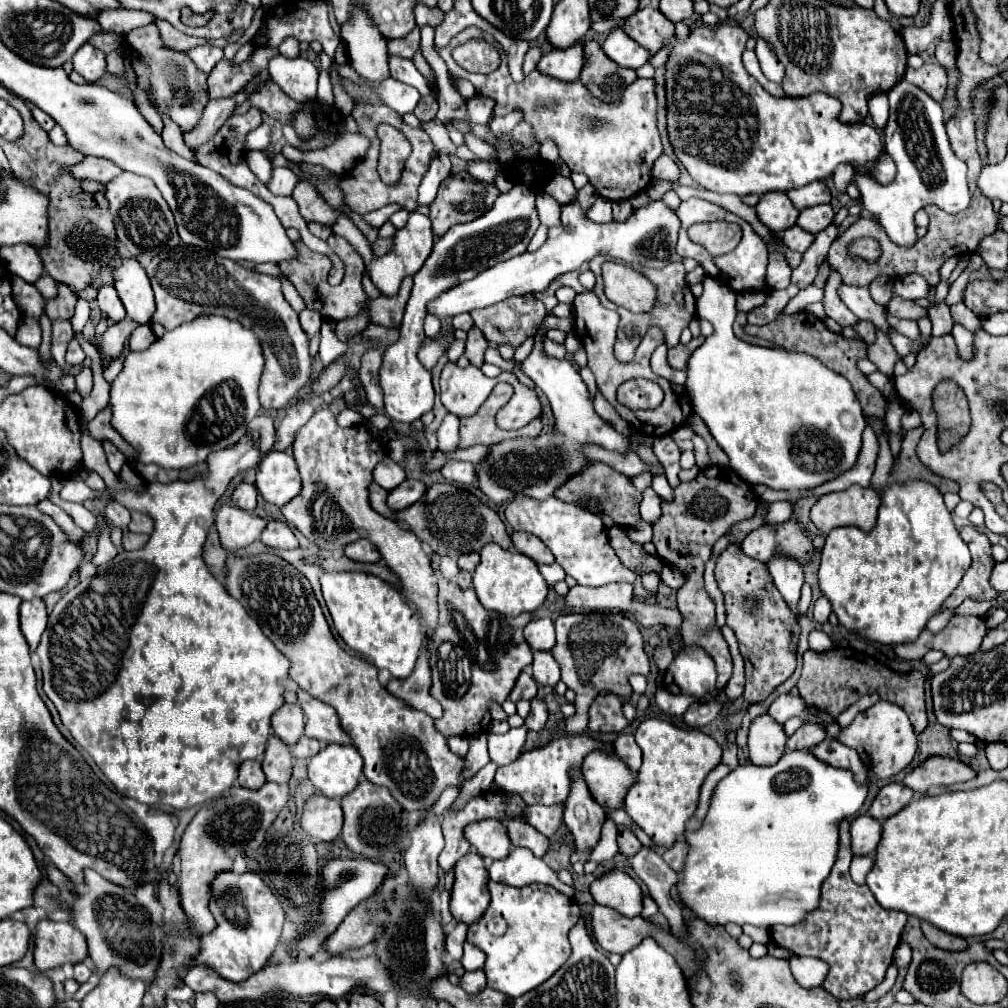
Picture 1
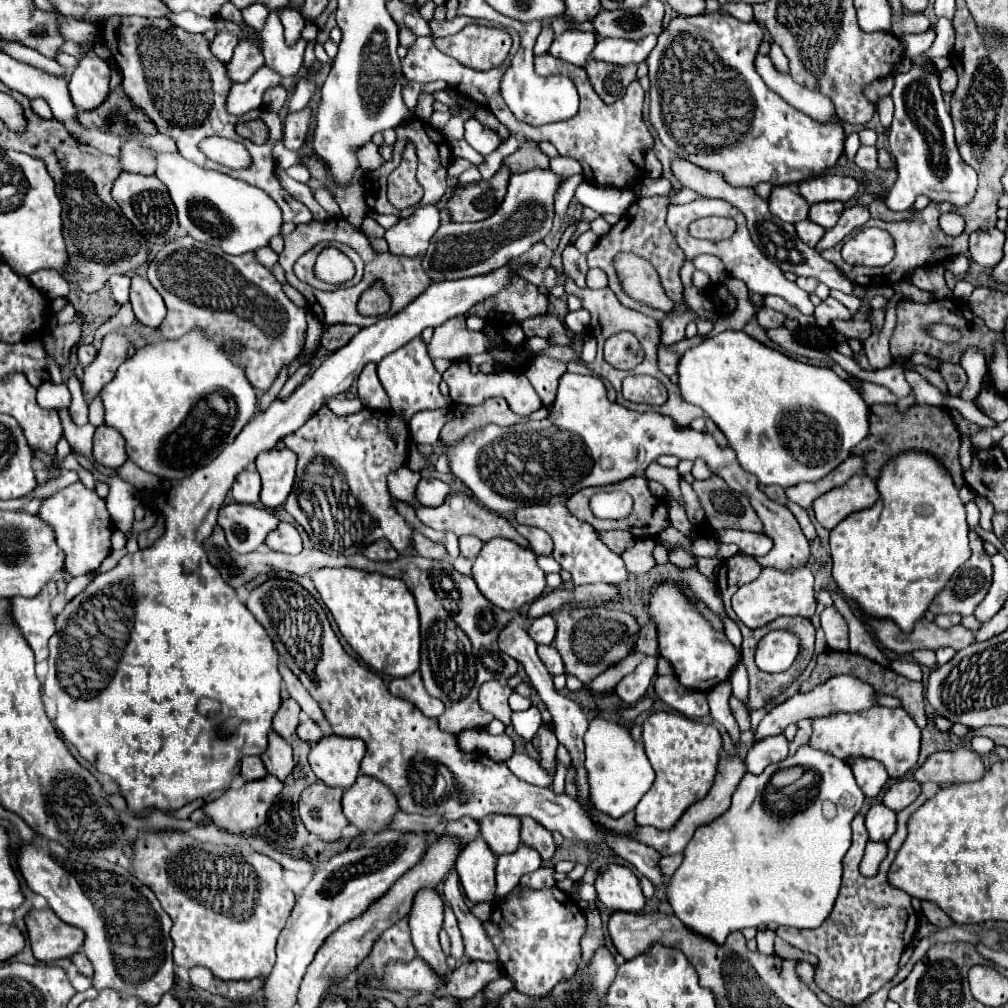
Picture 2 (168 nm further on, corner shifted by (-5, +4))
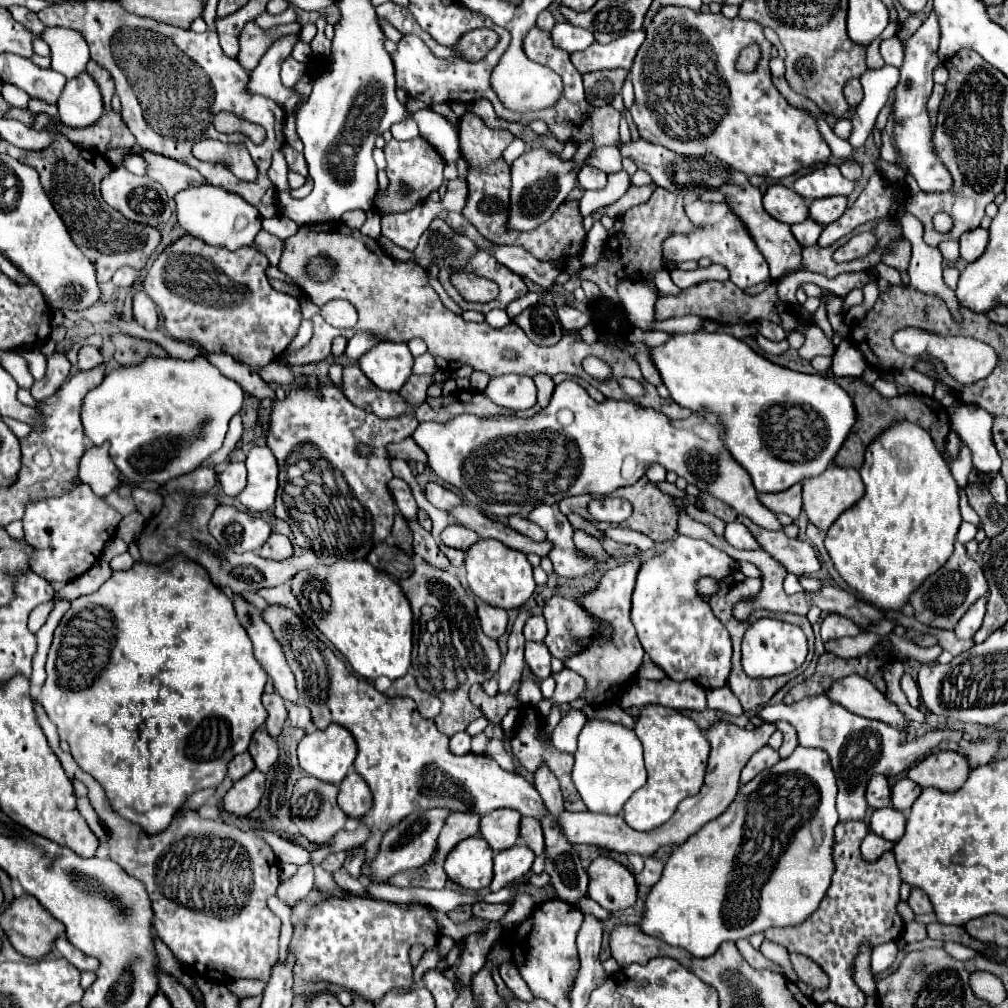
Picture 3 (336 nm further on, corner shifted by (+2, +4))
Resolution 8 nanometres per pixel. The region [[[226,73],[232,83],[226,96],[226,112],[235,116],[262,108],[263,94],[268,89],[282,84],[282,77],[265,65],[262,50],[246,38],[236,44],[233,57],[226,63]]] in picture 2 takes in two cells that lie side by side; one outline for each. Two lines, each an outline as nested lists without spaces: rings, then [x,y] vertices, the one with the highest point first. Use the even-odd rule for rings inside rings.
[[[244,38],[236,44],[233,57],[226,63],[226,73],[231,83],[248,82],[263,66],[265,60],[262,50]]]
[[[263,66],[253,74],[248,82],[232,83],[226,96],[226,112],[235,116],[247,114],[249,111],[262,108],[264,93],[277,85],[281,85],[282,77],[267,66]]]

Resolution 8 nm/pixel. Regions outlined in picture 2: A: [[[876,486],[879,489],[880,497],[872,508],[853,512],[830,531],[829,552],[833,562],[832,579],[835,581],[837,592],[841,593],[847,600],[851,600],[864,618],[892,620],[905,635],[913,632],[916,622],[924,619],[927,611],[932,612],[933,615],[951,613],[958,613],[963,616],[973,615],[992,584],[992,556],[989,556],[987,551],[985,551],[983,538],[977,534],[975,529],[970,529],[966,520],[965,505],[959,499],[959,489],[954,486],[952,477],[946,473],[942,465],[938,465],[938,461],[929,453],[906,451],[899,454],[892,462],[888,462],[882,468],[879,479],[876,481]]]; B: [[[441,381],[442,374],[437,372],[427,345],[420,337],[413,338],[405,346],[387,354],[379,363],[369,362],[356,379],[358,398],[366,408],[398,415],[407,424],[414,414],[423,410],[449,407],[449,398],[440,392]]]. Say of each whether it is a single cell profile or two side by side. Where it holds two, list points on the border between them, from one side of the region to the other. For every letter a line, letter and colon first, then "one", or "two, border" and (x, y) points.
A: two, border (970, 529), (967, 532), (970, 555), (933, 599), (928, 610)
B: two, border (377, 363), (376, 374), (389, 400), (389, 411)

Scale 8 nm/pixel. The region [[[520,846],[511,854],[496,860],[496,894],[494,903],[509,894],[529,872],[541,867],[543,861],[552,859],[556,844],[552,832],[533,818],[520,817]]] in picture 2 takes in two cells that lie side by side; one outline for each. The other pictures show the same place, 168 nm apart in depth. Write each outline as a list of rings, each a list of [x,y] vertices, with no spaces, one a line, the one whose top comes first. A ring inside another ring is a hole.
[[[520,817],[520,843],[537,850],[542,860],[550,860],[556,852],[556,844],[552,832],[533,818]]]
[[[520,843],[520,846],[511,854],[498,856],[496,860],[496,894],[494,903],[501,901],[509,894],[519,881],[529,872],[541,867],[544,860],[537,850]]]

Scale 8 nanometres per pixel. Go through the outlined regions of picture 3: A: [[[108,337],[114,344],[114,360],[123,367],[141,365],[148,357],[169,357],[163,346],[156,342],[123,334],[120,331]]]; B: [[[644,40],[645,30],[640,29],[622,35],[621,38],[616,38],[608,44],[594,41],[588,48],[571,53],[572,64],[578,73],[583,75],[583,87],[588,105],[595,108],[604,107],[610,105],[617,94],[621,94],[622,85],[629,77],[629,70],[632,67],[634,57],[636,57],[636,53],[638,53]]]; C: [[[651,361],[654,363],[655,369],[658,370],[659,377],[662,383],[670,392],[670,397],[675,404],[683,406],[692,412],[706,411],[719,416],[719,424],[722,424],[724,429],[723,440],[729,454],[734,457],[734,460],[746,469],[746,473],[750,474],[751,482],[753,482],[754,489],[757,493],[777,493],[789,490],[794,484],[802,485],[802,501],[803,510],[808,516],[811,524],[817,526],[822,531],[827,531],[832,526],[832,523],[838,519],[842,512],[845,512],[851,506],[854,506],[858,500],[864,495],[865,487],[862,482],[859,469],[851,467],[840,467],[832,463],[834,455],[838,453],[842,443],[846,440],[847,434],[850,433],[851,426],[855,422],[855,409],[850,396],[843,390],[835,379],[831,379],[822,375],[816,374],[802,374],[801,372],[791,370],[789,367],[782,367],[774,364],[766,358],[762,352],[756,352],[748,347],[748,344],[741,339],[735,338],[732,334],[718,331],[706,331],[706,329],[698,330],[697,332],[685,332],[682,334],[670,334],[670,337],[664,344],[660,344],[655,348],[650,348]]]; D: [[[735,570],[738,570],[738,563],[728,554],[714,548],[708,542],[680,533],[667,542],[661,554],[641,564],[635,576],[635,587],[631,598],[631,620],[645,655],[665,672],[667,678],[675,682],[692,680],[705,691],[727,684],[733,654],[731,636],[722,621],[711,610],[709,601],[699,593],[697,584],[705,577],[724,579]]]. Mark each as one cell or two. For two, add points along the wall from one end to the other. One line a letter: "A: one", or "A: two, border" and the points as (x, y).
A: one
B: two, border (628, 71), (621, 67), (616, 67), (589, 71), (582, 74)
C: two, border (831, 463), (817, 475), (805, 477), (799, 483)
D: one

